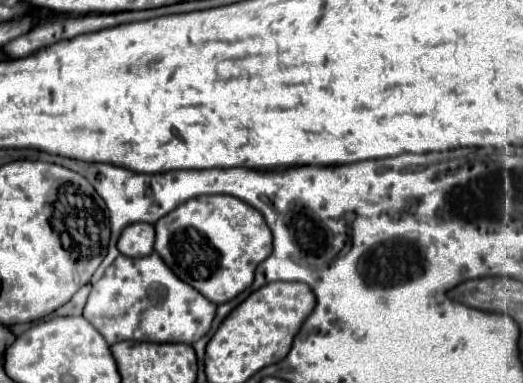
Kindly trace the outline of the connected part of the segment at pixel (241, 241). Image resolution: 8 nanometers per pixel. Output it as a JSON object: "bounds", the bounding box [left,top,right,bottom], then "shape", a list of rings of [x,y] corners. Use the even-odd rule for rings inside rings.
{"bounds":[154,196,272,304],"shape":[[[198,196],[180,204],[156,224],[154,250],[186,284],[214,304],[224,304],[244,292],[256,266],[272,254],[272,232],[262,214],[234,196]]]}

